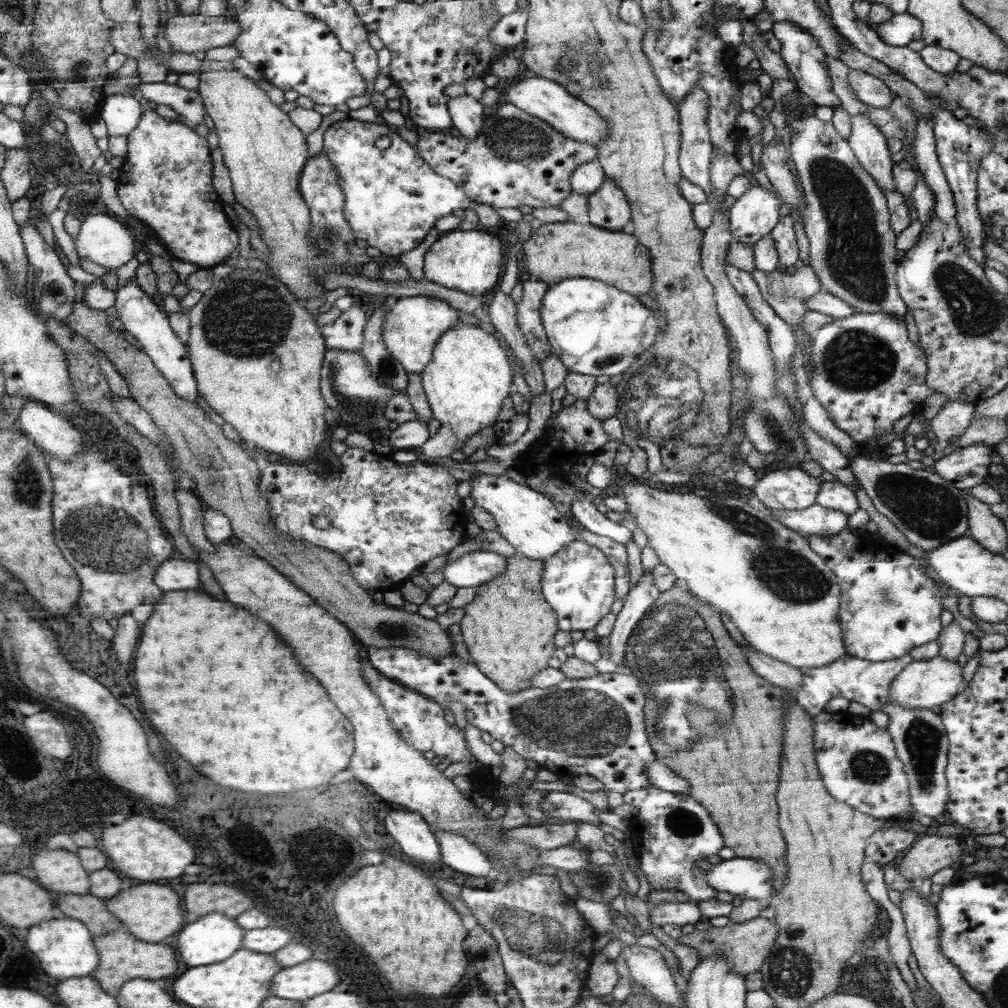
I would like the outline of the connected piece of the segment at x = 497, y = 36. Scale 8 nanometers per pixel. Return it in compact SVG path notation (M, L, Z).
M518 7L512 14L503 16L490 29L489 39L503 50L503 54L508 47L512 48L524 40L528 11L527 8Z

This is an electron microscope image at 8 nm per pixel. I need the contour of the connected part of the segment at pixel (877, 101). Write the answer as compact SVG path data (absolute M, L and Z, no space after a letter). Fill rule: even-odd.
M851 70L849 72L849 83L852 90L855 90L856 98L866 106L888 109L894 101L895 94L876 75L860 70Z

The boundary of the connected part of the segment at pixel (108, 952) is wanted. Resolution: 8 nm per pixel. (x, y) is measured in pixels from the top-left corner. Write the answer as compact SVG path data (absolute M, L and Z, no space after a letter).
M112 932L106 936L96 936L94 944L98 944L98 952L102 952L102 968L94 974L96 980L102 980L102 988L106 990L118 990L124 982L132 978L146 978L146 980L158 980L172 976L178 970L178 956L174 954L174 948L166 944L148 944L138 940L130 932Z

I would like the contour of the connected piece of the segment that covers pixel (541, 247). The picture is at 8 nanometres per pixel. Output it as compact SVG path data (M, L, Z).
M572 220L562 223L543 224L529 240L523 243L526 266L532 278L558 284L570 277L593 277L606 284L626 288L627 293L639 297L653 288L652 257L649 248L633 234L611 231L593 224L579 224Z

